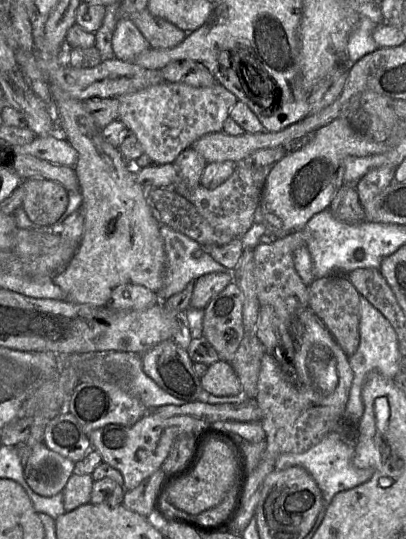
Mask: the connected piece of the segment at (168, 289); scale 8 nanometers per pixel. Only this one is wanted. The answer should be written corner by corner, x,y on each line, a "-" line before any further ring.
167,225
160,226
160,234
166,255
163,286
157,293
161,301
181,292
190,282
195,283
205,274
223,272
233,275
233,270
216,262
188,236

